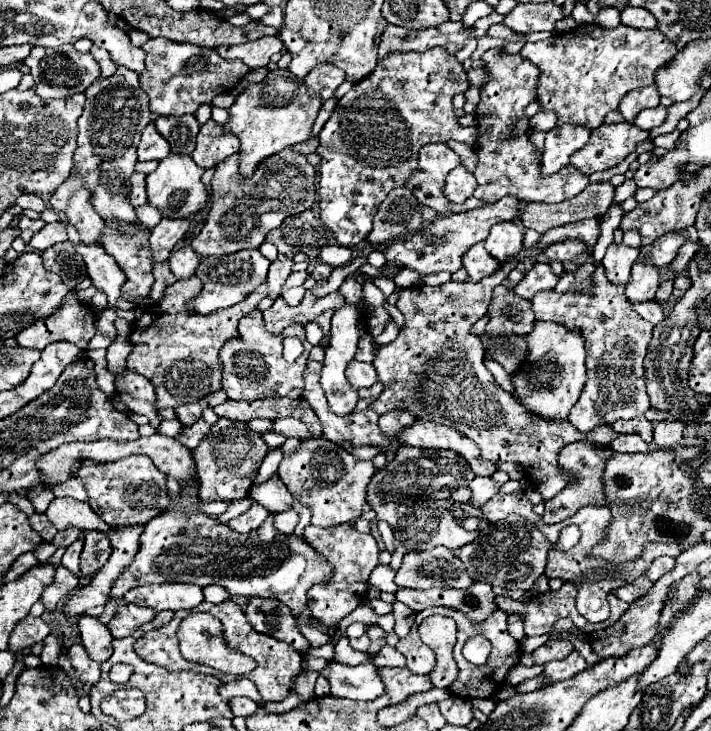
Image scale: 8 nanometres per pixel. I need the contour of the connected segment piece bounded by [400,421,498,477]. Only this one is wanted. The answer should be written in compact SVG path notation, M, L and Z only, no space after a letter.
M414 421L412 427L404 429L400 433L402 445L410 445L410 447L420 447L420 449L452 449L458 455L464 455L464 459L468 459L472 471L476 475L494 475L498 471L496 463L492 461L484 461L480 457L480 449L478 445L460 435L458 431L432 423L432 421Z

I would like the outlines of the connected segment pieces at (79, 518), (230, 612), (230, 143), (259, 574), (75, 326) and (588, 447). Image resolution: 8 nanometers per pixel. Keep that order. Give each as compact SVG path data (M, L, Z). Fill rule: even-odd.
M56 497L50 503L46 515L56 525L56 529L66 529L66 527L74 525L80 529L96 529L102 533L114 531L114 527L108 527L94 515L94 511L88 507L88 503L76 501L72 497Z
M202 601L196 607L196 613L200 613L200 611L210 613L216 619L220 619L220 623L224 627L224 641L226 641L226 645L230 649L236 649L236 651L240 651L240 653L244 653L244 655L248 655L248 657L252 657L256 661L256 669L250 671L244 677L248 677L258 687L262 699L264 701L274 701L274 703L276 701L284 701L290 695L290 689L292 689L294 679L302 671L302 655L294 647L290 647L288 643L278 641L278 639L274 639L270 635L264 635L264 633L254 631L252 625L248 623L244 611L234 601L224 601L220 605L212 605L208 601Z
M210 119L200 127L192 159L204 169L214 169L226 157L238 153L238 147L238 139L234 135L224 135L222 125Z
M190 483L184 487L178 501L170 499L170 509L164 511L164 515L144 525L134 565L126 567L114 581L112 599L122 599L128 589L148 583L194 583L198 587L216 583L226 587L232 595L280 599L298 615L306 605L306 591L312 583L324 583L324 579L332 577L328 563L324 563L308 543L302 543L296 535L280 535L272 527L272 515L262 527L248 535L234 533L228 525L206 515L192 515L190 507L200 503L196 499L198 491L192 489L198 489L198 485Z
M70 291L68 303L64 303L64 307L56 311L56 315L50 315L48 319L42 319L32 327L20 331L16 335L16 341L20 347L38 351L54 341L70 341L84 349L94 337L94 321L94 311L76 299L76 291Z
M582 441L582 443L572 443L572 445L566 445L560 453L560 467L564 471L568 471L570 475L578 477L580 481L574 483L572 487L566 487L562 491L562 495L556 495L556 499L550 499L546 501L546 511L542 515L542 523L546 525L554 525L554 523L560 523L568 517L572 517L578 509L586 507L586 505L606 505L606 497L604 497L604 483L602 483L602 473L604 473L604 463L608 461L608 457L612 457L614 451L610 447L600 447L600 445L592 445L588 441Z

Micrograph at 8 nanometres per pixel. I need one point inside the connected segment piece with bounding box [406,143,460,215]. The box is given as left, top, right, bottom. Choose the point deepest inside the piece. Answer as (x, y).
(435, 162)

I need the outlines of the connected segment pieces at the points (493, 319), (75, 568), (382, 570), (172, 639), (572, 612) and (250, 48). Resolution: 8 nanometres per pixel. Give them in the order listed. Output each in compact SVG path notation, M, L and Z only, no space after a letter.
M498 285L494 289L488 313L490 313L490 323L486 325L488 335L490 333L528 335L534 329L530 301L508 291L504 285Z
M80 535L80 539L78 541L74 541L68 549L66 549L66 553L64 553L64 557L62 557L62 567L66 567L70 573L74 573L78 579L82 577L82 571L80 571L80 553L82 553L82 539L84 539L84 535Z
M378 565L370 575L370 585L378 587L380 591L382 591L384 585L396 585L394 583L394 573L396 571L392 571L388 565Z
M176 611L174 619L160 627L160 629L154 629L154 631L148 631L144 633L138 641L136 641L136 653L148 661L148 663L154 663L154 665L160 665L164 669L170 669L170 671L194 671L194 673L208 673L208 675L214 675L218 677L220 681L228 683L228 681L234 681L236 675L226 675L226 673L220 673L212 667L204 667L204 665L196 665L196 663L190 663L186 659L182 659L182 653L180 653L180 647L178 647L178 639L176 639L176 629L180 625L180 621L190 615L192 611Z
M564 583L562 589L558 589L558 591L548 591L548 593L536 595L536 597L532 597L530 603L520 603L520 601L514 601L514 599L508 599L508 597L498 597L496 601L500 603L500 609L502 609L502 611L506 611L506 613L520 613L520 615L522 615L526 635L544 635L544 633L548 633L548 631L552 629L552 625L554 625L558 619L562 619L562 617L572 619L572 623L574 623L580 631L584 631L584 633L596 633L596 631L602 631L602 629L608 629L610 625L614 625L614 623L624 615L624 611L628 609L628 603L620 601L620 599L612 593L612 595L608 595L610 609L612 609L610 619L606 619L604 623L588 623L588 621L576 611L576 587L570 585L570 583L568 583L568 585Z
M262 37L246 45L236 45L236 47L218 47L216 51L224 59L240 59L244 61L250 69L260 69L270 63L270 57L274 53L280 53L284 49L284 43L278 37Z

